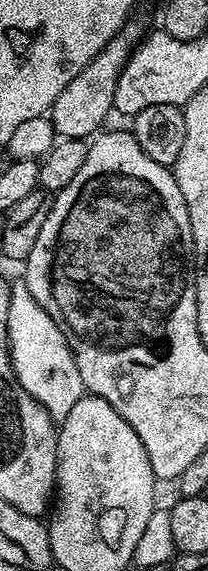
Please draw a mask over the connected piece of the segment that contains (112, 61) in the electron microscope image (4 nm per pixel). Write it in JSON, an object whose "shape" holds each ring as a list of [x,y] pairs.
{"shape":[[[126,21],[125,26],[107,43],[107,47],[103,47],[103,51],[99,51],[99,55],[95,55],[95,59],[91,59],[91,63],[87,63],[87,67],[83,67],[83,71],[79,71],[79,75],[75,75],[71,83],[63,87],[63,91],[59,91],[59,99],[55,99],[51,110],[53,129],[58,138],[92,138],[102,128],[100,125],[108,119],[109,113],[114,112],[115,83],[119,83],[119,75],[130,53],[143,36],[143,30],[135,21]]]}

